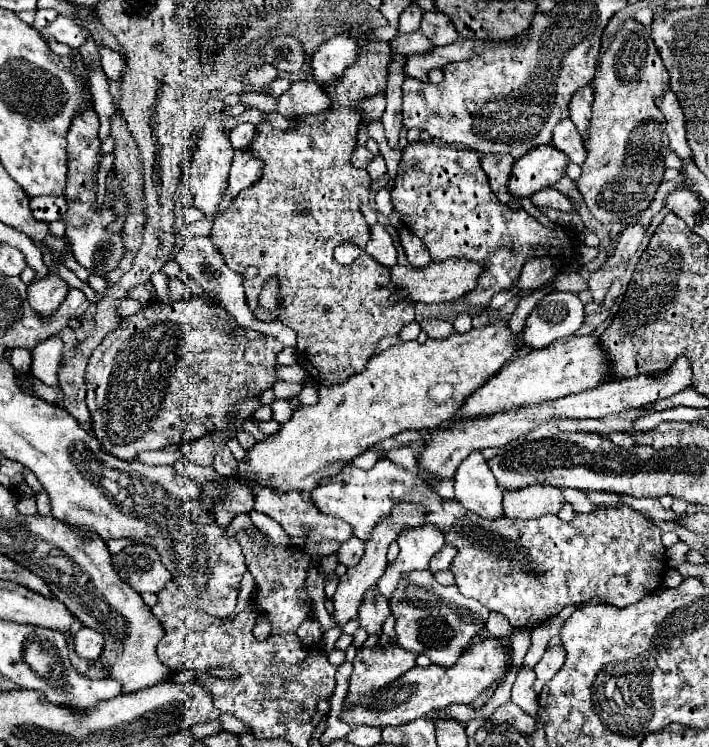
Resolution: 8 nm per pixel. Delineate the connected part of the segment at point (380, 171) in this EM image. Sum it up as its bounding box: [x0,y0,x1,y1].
[366,156,386,182]

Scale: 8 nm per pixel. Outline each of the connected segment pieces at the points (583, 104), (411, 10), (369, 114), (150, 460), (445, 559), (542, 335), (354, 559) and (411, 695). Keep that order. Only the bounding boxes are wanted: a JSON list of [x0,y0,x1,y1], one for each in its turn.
[[570,86,594,134],[400,4,422,32],[360,94,384,122],[138,448,186,464],[430,546,456,572],[524,292,584,348],[336,538,364,568],[340,640,510,730]]

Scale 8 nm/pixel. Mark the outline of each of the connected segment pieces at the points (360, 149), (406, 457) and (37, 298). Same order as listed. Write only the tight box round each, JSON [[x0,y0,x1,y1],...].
[[352,146,374,168],[388,446,418,472],[28,272,70,316]]

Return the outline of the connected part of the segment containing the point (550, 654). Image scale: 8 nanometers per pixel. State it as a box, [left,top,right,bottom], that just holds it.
[534,644,564,682]

